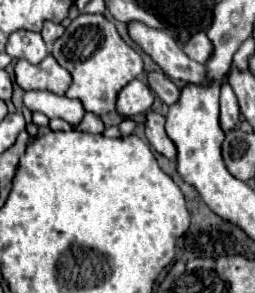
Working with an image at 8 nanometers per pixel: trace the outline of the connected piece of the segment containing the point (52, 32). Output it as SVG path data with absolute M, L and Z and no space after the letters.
M45 22L43 30L41 30L41 36L43 36L43 40L45 40L47 48L51 48L53 40L57 40L63 32L65 32L65 28L63 28L61 24L55 24L55 22Z

